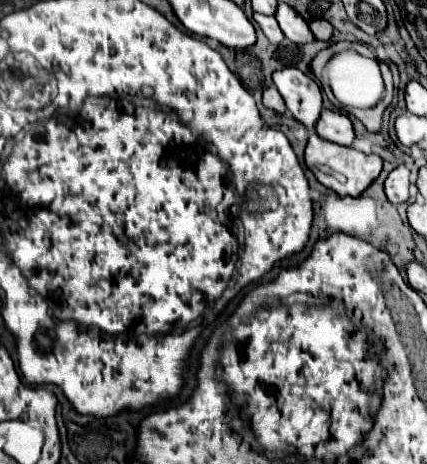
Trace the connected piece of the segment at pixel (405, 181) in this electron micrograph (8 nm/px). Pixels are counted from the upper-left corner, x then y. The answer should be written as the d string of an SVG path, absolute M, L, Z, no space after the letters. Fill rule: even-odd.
M397 167L393 169L385 183L385 195L387 199L393 203L393 205L399 205L399 203L405 203L409 199L409 169L405 167Z

